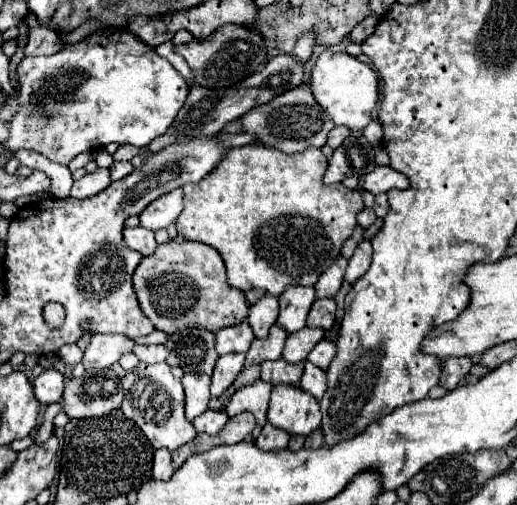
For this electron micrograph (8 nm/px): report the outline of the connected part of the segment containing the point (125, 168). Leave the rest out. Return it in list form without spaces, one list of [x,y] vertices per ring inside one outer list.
[[[114,162],[114,164],[110,166],[112,180],[122,180],[122,178],[128,176],[132,170],[134,170],[134,166],[132,166],[130,162]]]

